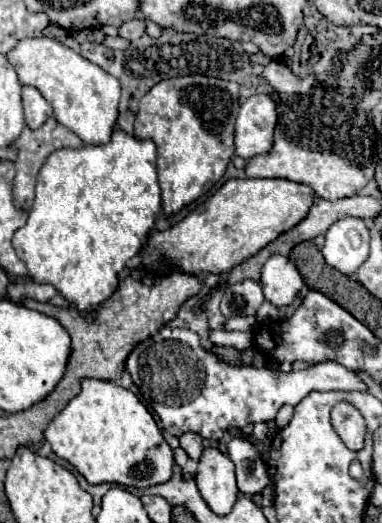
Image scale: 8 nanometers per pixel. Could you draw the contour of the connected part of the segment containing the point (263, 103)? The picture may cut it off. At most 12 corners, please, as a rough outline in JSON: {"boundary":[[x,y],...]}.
{"boundary":[[247,98],[235,122],[235,154],[273,148],[275,102]]}

